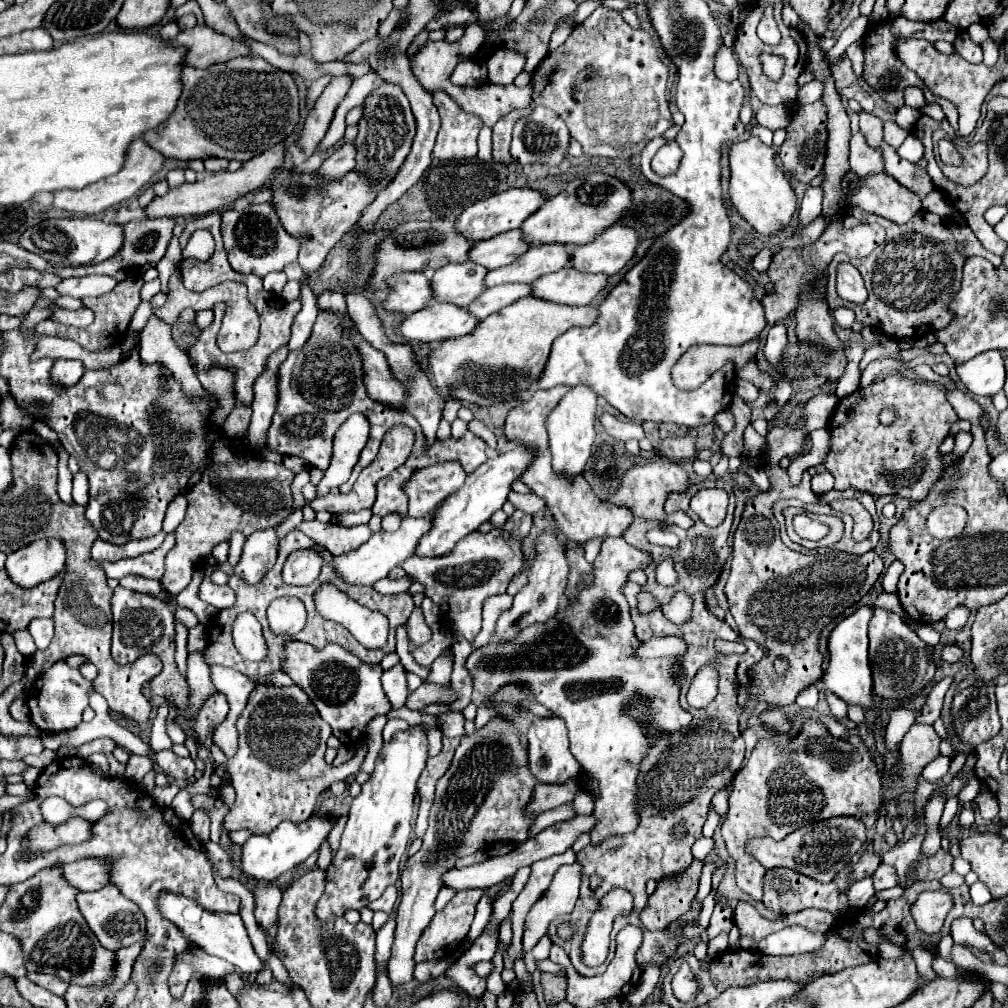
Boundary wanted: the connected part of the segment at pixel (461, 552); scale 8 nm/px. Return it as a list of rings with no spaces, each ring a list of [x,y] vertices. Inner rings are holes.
[[[504,530],[492,532],[472,532],[454,548],[454,552],[440,558],[420,558],[410,556],[404,562],[406,574],[426,586],[426,596],[432,598],[446,618],[450,630],[462,634],[466,640],[474,642],[482,626],[482,604],[488,596],[504,594],[512,576],[526,568],[522,540],[512,538]]]

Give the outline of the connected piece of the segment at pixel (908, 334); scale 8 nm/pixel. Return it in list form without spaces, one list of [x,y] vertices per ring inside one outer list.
[[[848,204],[842,210],[842,218],[842,224],[846,228],[866,222],[878,222],[886,230],[884,244],[880,244],[880,248],[876,248],[868,258],[850,258],[850,262],[860,270],[868,290],[868,300],[864,304],[846,302],[846,306],[856,312],[856,324],[852,324],[854,332],[870,326],[880,330],[888,338],[902,340],[912,338],[920,326],[928,330],[948,326],[952,320],[948,304],[960,290],[964,266],[964,258],[956,254],[956,242],[966,242],[966,256],[982,256],[994,266],[1000,264],[1000,258],[988,252],[976,240],[974,232],[968,226],[960,226],[952,218],[942,218],[932,212],[920,212],[906,226],[898,226],[882,216],[864,212],[862,208]]]

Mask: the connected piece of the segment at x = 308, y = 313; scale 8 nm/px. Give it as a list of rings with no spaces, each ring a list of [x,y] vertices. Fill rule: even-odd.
[[[302,286],[302,310],[298,312],[298,316],[292,324],[292,338],[288,342],[288,350],[298,350],[306,344],[308,336],[312,334],[312,326],[314,326],[316,316],[318,316],[316,296],[310,292],[308,286]]]

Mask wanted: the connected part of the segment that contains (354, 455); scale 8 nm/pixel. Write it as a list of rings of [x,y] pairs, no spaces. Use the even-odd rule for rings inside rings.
[[[352,414],[336,432],[334,436],[334,454],[332,464],[326,470],[324,478],[316,486],[316,496],[326,496],[330,488],[344,484],[350,478],[350,472],[354,464],[358,462],[358,456],[368,440],[368,420],[360,414]]]

